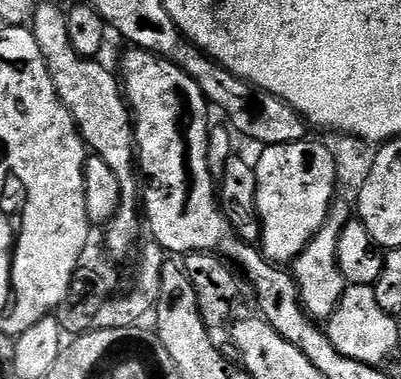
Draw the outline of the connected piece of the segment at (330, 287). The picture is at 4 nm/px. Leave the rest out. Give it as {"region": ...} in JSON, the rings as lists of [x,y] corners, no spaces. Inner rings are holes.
{"region":[[[337,201],[329,210],[322,228],[306,244],[306,248],[296,257],[296,261],[291,263],[290,273],[296,279],[300,289],[300,302],[304,305],[304,311],[311,318],[317,320],[327,320],[332,315],[334,308],[342,300],[346,283],[344,273],[340,267],[340,257],[338,256],[338,240],[344,231],[344,225],[353,217],[354,210],[351,205]]]}

